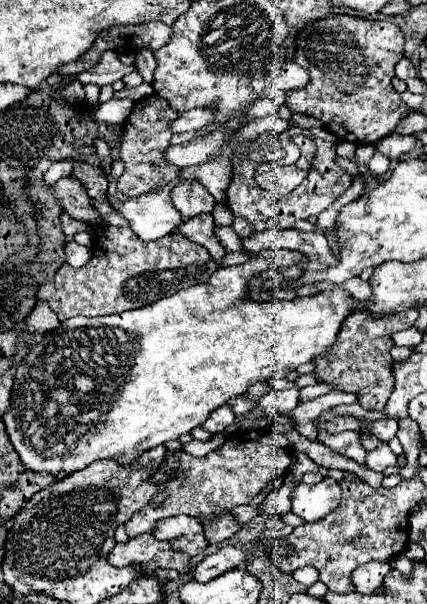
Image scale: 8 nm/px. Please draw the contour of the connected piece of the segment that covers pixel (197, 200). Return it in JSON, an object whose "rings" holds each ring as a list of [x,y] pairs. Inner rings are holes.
{"rings":[[[180,183],[172,191],[172,203],[184,217],[212,213],[216,201],[200,183]]]}

